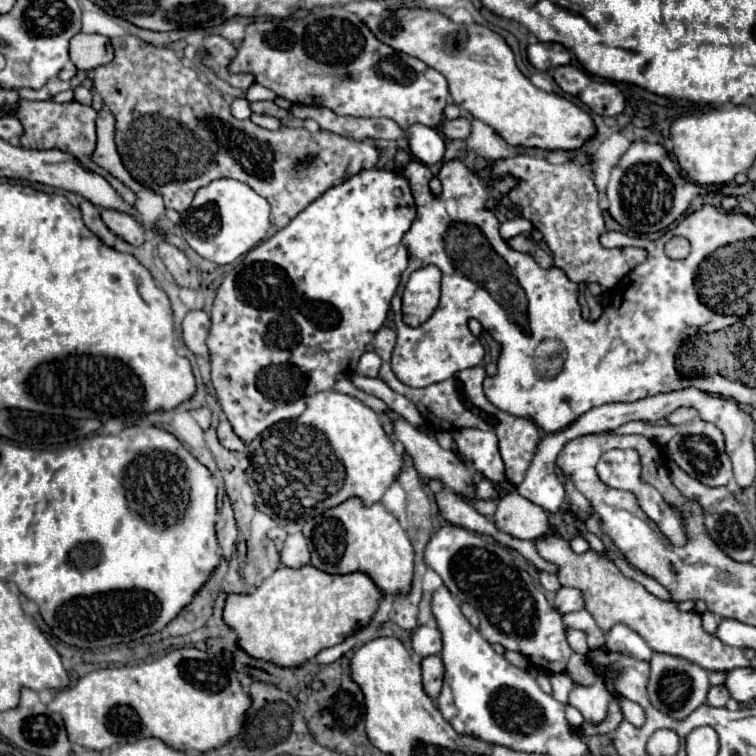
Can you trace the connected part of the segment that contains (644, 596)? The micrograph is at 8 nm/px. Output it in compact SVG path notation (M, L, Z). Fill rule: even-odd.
M539 537L535 539L537 553L559 567L559 583L563 587L577 587L583 591L585 597L585 609L593 615L595 623L609 631L615 623L625 623L635 633L639 633L653 651L667 653L667 655L679 655L685 659L691 659L693 663L699 663L707 671L723 671L729 673L737 667L747 667L749 659L745 657L745 651L741 647L729 647L721 643L715 635L711 637L703 629L701 615L695 611L681 611L675 601L663 601L655 595L651 595L641 583L627 579L615 563L611 563L607 557L603 557L599 551L585 551L577 555L569 543L563 537Z

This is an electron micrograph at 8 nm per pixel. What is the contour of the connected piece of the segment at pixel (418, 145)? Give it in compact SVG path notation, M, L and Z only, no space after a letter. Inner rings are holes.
M423 125L409 127L407 137L409 137L409 149L415 159L423 161L425 165L431 165L443 159L445 141L441 139L439 133L431 131L431 127L423 127ZM433 157L439 157L439 159L433 159Z

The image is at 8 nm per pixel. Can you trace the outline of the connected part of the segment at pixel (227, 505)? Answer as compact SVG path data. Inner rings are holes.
M223 497L223 505L219 511L219 521L217 521L217 539L223 549L223 555L229 559L237 541L237 521L233 517L233 505L229 497Z

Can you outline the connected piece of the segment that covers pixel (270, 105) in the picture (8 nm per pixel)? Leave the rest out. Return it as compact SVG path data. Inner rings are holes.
M257 101L257 103L251 103L251 111L253 113L263 113L263 115L271 115L271 117L277 117L277 119L287 119L289 113L281 107L277 107L273 101Z

